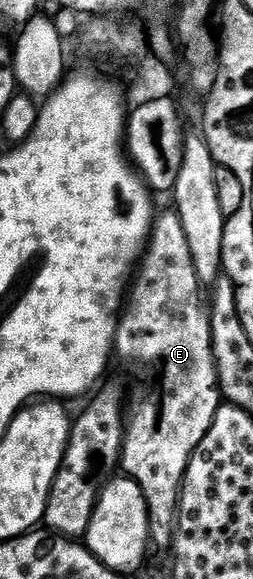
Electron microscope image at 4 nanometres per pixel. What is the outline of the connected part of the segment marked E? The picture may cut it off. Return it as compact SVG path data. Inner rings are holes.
M168 209L155 216L148 242L145 246L143 256L135 268L134 278L130 283L130 290L126 295L126 302L122 308L120 323L116 326L116 342L114 344L114 355L118 360L124 362L126 370L132 374L136 384L132 387L132 400L126 403L126 422L124 425L124 444L122 450L122 471L127 478L135 481L142 489L148 506L148 537L153 544L156 543L164 549L171 548L172 541L176 537L178 526L178 508L180 506L180 489L184 485L184 474L188 472L188 463L192 454L198 449L202 437L210 429L218 409L222 406L222 392L220 389L220 370L216 367L216 351L212 348L212 317L209 304L206 302L206 291L202 286L194 265L194 257L190 251L190 241L186 239L186 229L182 227L180 216L175 210Z

